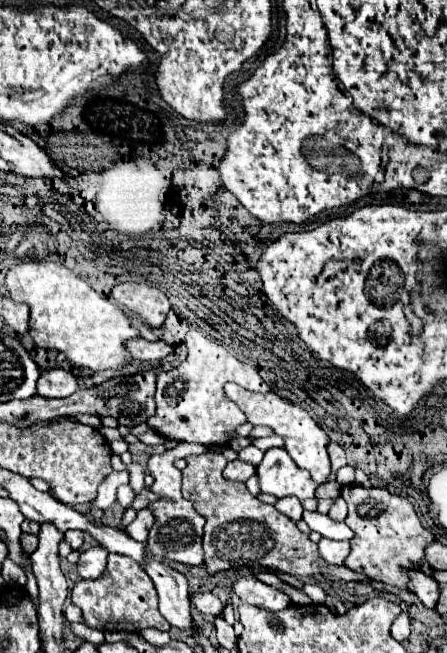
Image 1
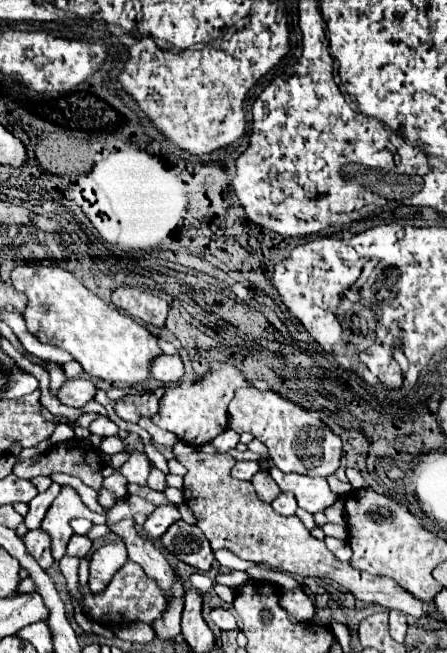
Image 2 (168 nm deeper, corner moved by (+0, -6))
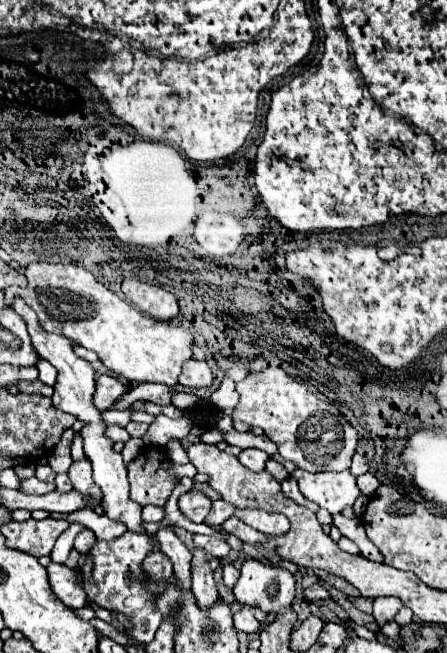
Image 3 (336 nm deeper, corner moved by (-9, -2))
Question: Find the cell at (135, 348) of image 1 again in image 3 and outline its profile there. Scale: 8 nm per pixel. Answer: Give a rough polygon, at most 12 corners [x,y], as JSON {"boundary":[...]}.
{"boundary":[[185,362],[181,386],[205,388],[213,384],[207,362]]}

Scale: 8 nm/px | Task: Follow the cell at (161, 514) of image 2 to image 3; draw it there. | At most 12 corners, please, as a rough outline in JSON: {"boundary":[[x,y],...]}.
{"boundary":[[191,490],[179,498],[179,508],[193,522],[203,522],[211,500]]}

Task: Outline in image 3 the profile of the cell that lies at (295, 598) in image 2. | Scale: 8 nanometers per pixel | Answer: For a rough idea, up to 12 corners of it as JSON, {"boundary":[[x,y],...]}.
{"boundary":[[321,582],[305,590],[305,598],[311,602],[327,600],[331,594]]}

